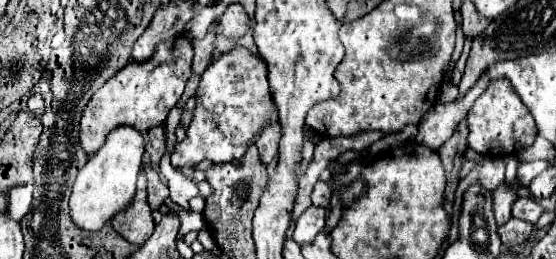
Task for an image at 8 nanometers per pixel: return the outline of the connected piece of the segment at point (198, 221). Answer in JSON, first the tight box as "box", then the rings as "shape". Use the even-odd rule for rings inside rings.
{"box":[164,198,205,239],"shape":[[[170,198],[164,201],[164,204],[174,210],[180,218],[180,230],[178,239],[182,239],[187,233],[193,230],[200,231],[205,226],[204,216],[202,213],[186,211],[184,208],[176,205]]]}

